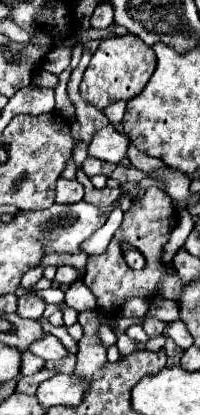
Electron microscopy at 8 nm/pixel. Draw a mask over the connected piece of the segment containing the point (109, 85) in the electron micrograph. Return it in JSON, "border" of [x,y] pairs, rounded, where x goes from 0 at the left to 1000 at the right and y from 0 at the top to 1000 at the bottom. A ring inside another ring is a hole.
{"border":[[[635,82],[635,87],[525,92],[505,96],[495,116],[455,135],[455,149],[395,207],[395,227],[425,236],[435,251],[515,265],[565,246],[595,246],[595,241],[635,246],[675,236],[735,207],[765,173],[775,173],[775,125],[755,111],[705,106],[685,87]]]}

